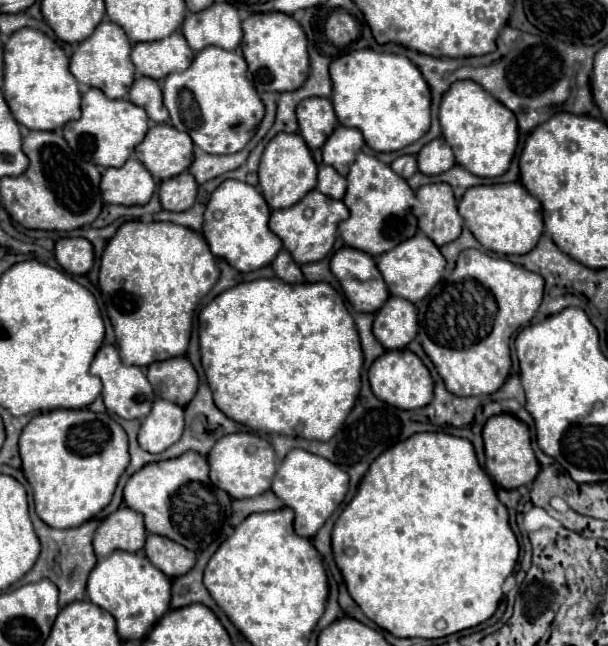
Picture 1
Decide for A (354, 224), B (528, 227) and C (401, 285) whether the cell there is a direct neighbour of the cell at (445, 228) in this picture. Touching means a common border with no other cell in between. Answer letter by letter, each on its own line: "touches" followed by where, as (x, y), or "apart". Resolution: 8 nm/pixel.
A: touches (412, 213)
B: touches (458, 209)
C: touches (429, 238)

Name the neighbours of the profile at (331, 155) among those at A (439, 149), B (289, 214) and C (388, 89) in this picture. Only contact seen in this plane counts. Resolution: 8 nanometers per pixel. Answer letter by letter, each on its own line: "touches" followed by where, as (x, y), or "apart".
A: apart
B: apart
C: touches (354, 127)

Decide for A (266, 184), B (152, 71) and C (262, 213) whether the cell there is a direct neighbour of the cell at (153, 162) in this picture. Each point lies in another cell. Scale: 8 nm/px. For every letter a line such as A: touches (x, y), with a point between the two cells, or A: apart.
A: apart
B: apart
C: apart

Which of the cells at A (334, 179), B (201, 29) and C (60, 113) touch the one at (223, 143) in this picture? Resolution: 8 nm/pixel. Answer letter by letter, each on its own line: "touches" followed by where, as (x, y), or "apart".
A: apart
B: touches (218, 46)
C: apart

